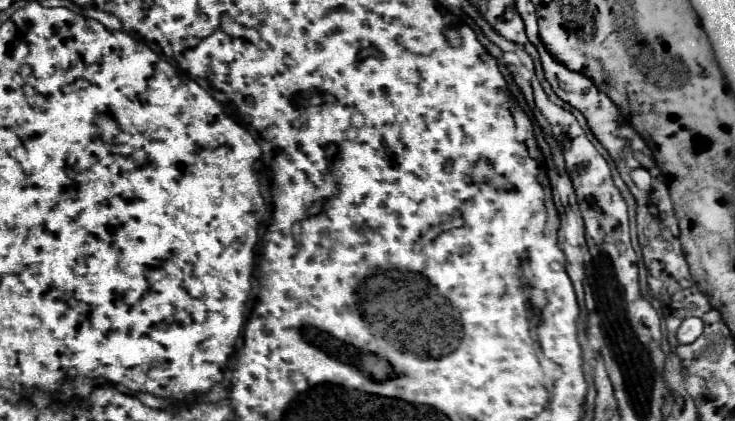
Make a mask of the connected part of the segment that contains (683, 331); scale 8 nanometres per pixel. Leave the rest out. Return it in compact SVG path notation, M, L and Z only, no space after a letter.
M691 316L691 318L685 318L683 324L679 326L677 340L681 344L691 344L691 342L695 342L701 336L701 332L703 332L703 320Z

